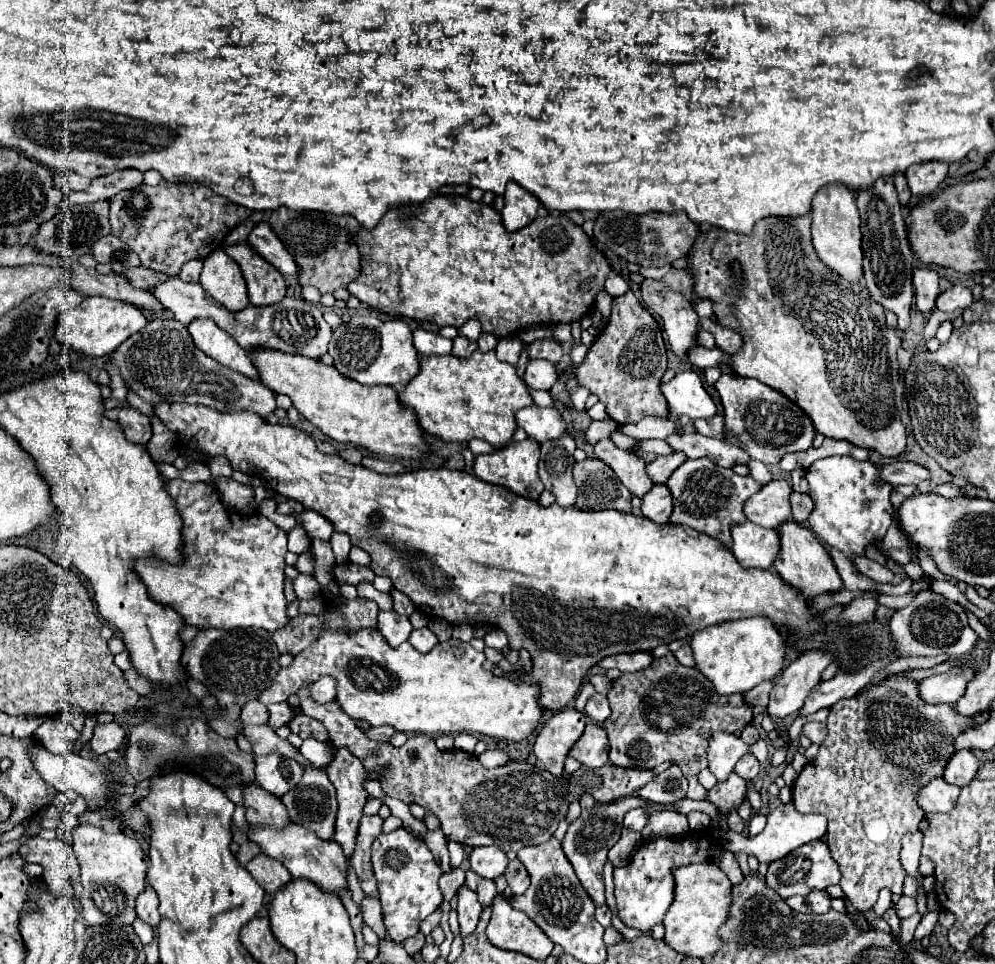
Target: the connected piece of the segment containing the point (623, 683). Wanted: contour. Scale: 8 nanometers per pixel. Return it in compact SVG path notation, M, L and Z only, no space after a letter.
M673 653L655 659L647 669L623 673L613 681L607 699L613 711L603 723L609 735L609 761L629 769L655 769L663 763L673 763L681 767L689 781L689 799L703 799L707 795L697 775L707 767L707 743L711 735L717 731L737 735L753 719L743 695L717 695L713 683L697 667L677 663Z

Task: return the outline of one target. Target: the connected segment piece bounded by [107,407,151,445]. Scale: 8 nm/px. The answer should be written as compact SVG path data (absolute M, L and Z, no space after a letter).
M131 407L111 409L111 411L107 411L107 417L115 419L123 427L129 441L145 445L151 439L151 423L137 409L131 409Z

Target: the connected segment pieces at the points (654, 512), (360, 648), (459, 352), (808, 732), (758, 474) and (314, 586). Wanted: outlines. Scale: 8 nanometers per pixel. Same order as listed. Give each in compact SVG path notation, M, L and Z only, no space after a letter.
M653 485L653 489L643 497L641 513L659 525L665 525L669 523L671 511L673 511L673 499L669 495L669 487Z
M323 631L323 633L319 635L319 639L317 639L317 643L309 645L305 651L301 651L299 655L295 655L295 661L293 661L287 669L281 669L281 671L277 673L275 683L273 683L269 689L265 689L263 695L261 695L259 699L261 699L261 703L265 703L265 705L287 701L287 697L293 695L293 693L297 693L297 689L299 689L301 685L313 683L313 681L317 681L321 675L327 675L327 673L329 673L329 675L333 675L333 677L339 681L339 685L337 685L337 701L341 703L341 709L343 709L351 719L365 719L365 721L371 723L373 727L379 727L379 725L393 725L397 731L409 733L409 735L413 735L413 733L427 733L427 735L443 735L443 733L447 733L447 735L457 735L457 733L479 733L479 735L489 735L489 737L505 739L505 741L523 741L523 739L527 739L527 737L539 727L539 723L541 723L541 719L543 719L543 707L541 707L541 703L539 703L541 687L539 687L539 685L531 685L531 683L515 683L515 681L509 679L509 677L499 677L499 675L495 675L495 673L491 673L491 671L485 671L485 669L483 669L483 663L485 663L485 655L479 653L479 651L475 651L469 643L459 641L459 639L449 639L449 641L445 641L445 643L437 643L437 645L433 647L431 653L419 653L419 651L417 651L413 645L409 645L409 643L403 643L403 645L399 645L397 649L389 647L389 643L385 643L385 639L381 639L381 633L379 633L379 631L359 631L359 633L355 633L355 635L345 635L343 631Z
M455 337L453 339L453 355L455 357L469 357L473 355L473 351L477 351L477 343L469 341L467 337Z
M811 721L811 723L805 723L803 725L803 729L801 729L801 733L805 735L805 737L809 737L813 743L823 743L823 739L825 739L825 735L827 735L827 725L825 723L815 723L815 721Z
M751 459L751 461L747 463L747 467L749 467L749 475L751 475L755 481L759 481L761 485L767 485L767 483L771 481L771 473L769 473L769 469L767 469L763 463L757 463L755 459Z
M300 574L293 580L293 588L299 599L310 600L320 596L320 585L310 575Z

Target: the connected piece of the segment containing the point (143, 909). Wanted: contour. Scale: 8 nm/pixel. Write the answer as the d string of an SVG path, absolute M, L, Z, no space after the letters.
M147 885L145 891L137 897L137 917L139 917L143 923L147 923L147 925L157 927L157 925L159 925L159 919L161 919L157 907L159 907L157 893L153 891L153 887Z

